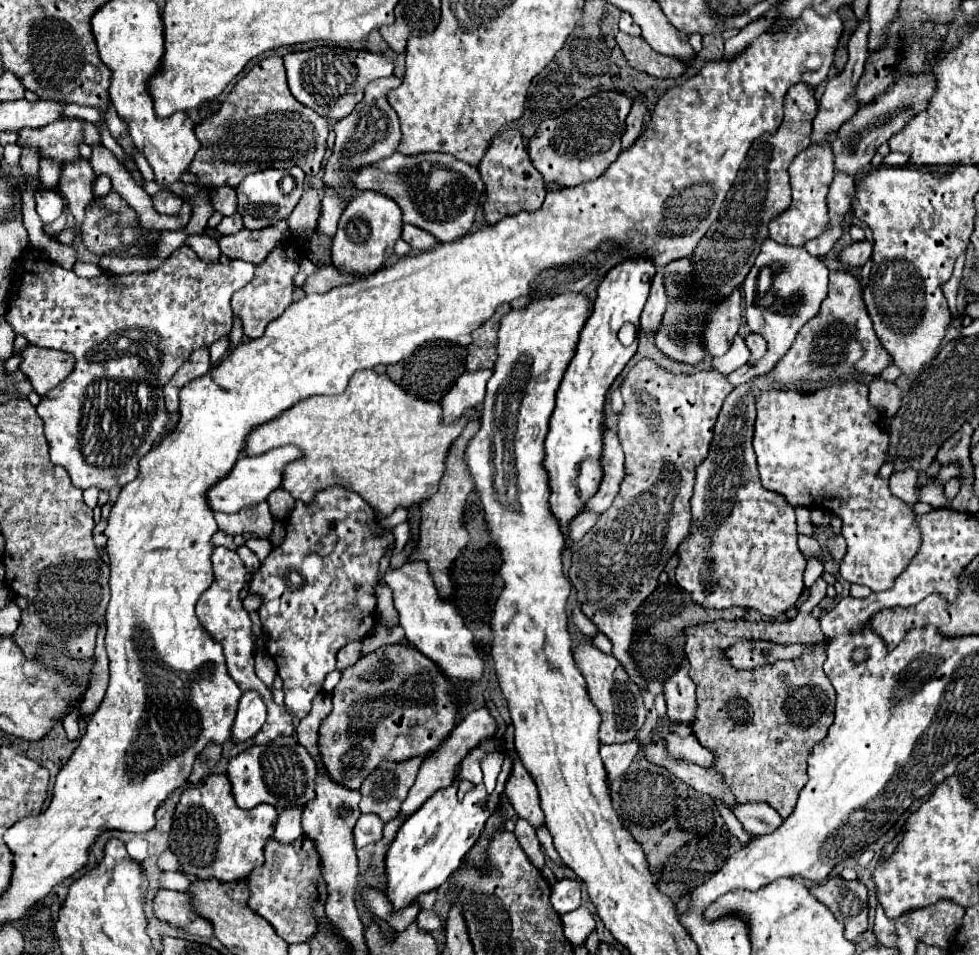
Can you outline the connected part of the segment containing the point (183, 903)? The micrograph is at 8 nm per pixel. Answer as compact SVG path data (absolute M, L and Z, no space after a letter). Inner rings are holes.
M159 889L157 895L153 897L153 913L159 921L169 923L177 929L183 929L191 935L199 935L199 937L213 935L211 923L205 921L203 917L199 917L191 909L191 897L187 893Z

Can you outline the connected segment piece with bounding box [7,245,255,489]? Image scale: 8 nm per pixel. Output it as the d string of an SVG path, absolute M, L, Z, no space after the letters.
M181 245L179 249L175 249L175 253L171 253L171 257L157 269L151 273L131 273L131 275L113 275L113 273L103 273L95 279L81 279L77 277L73 271L63 269L57 261L53 261L45 251L41 251L39 247L27 247L19 265L15 265L15 277L11 277L11 295L9 295L9 303L7 303L7 321L13 327L13 331L17 335L23 335L29 345L35 347L45 347L45 349L59 349L59 351L67 351L75 355L75 371L61 383L57 385L51 393L47 393L41 403L37 405L37 413L45 423L45 437L49 443L49 453L51 453L51 461L55 465L61 465L69 471L71 481L79 487L79 489L87 489L87 487L99 487L99 489L111 489L113 485L123 487L125 483L129 483L135 475L137 475L137 463L141 457L145 457L153 443L157 443L167 427L167 411L163 405L163 385L173 377L173 373L187 361L187 357L191 355L193 349L199 347L209 347L213 345L219 337L229 335L231 331L231 319L233 319L233 311L231 311L231 295L245 287L255 275L255 265L247 263L247 261L229 261L227 265L223 263L215 263L215 265L205 265L205 261L199 261L197 253L187 247Z

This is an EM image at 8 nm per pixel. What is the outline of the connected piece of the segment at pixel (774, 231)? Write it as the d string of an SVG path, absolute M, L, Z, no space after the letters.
M811 145L795 157L795 161L789 165L793 203L783 215L779 215L769 223L769 233L773 241L787 243L787 245L805 245L809 239L815 239L823 231L827 231L829 219L827 219L825 195L833 179L833 171L835 171L835 163L833 163L831 145Z

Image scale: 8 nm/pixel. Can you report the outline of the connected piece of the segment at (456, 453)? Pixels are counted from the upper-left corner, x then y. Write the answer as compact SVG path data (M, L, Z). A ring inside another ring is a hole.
M471 421L467 423L467 427L463 429L463 433L457 437L457 441L451 445L449 449L449 457L447 457L447 469L445 475L441 479L439 491L421 503L421 531L419 531L419 541L415 551L409 555L409 561L425 561L429 567L429 573L435 581L437 593L441 599L449 599L451 591L453 591L453 583L449 579L449 567L455 561L457 553L463 549L463 545L467 543L467 529L463 527L463 507L467 501L467 495L473 491L473 477L465 465L465 449L467 443L471 441L471 437L479 431L479 423Z

